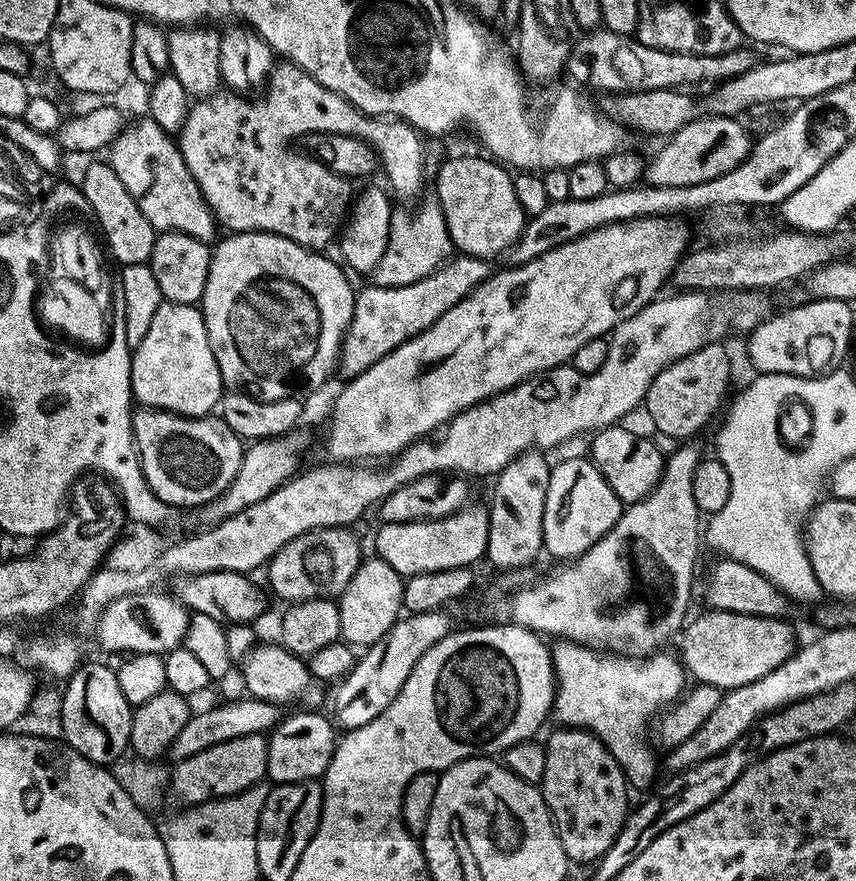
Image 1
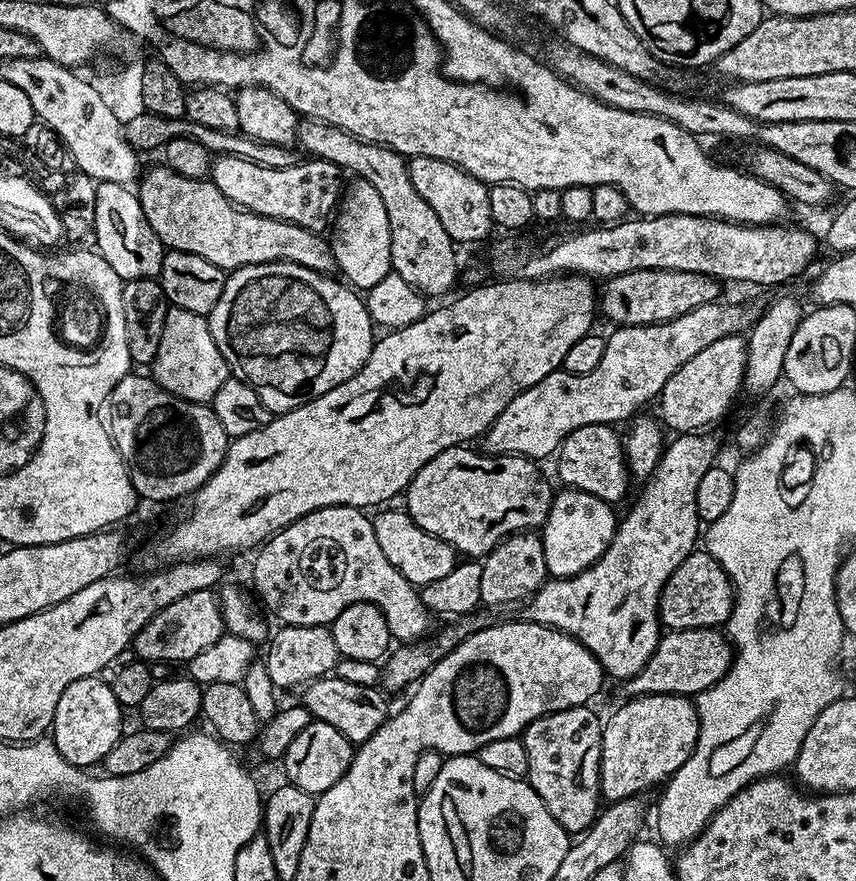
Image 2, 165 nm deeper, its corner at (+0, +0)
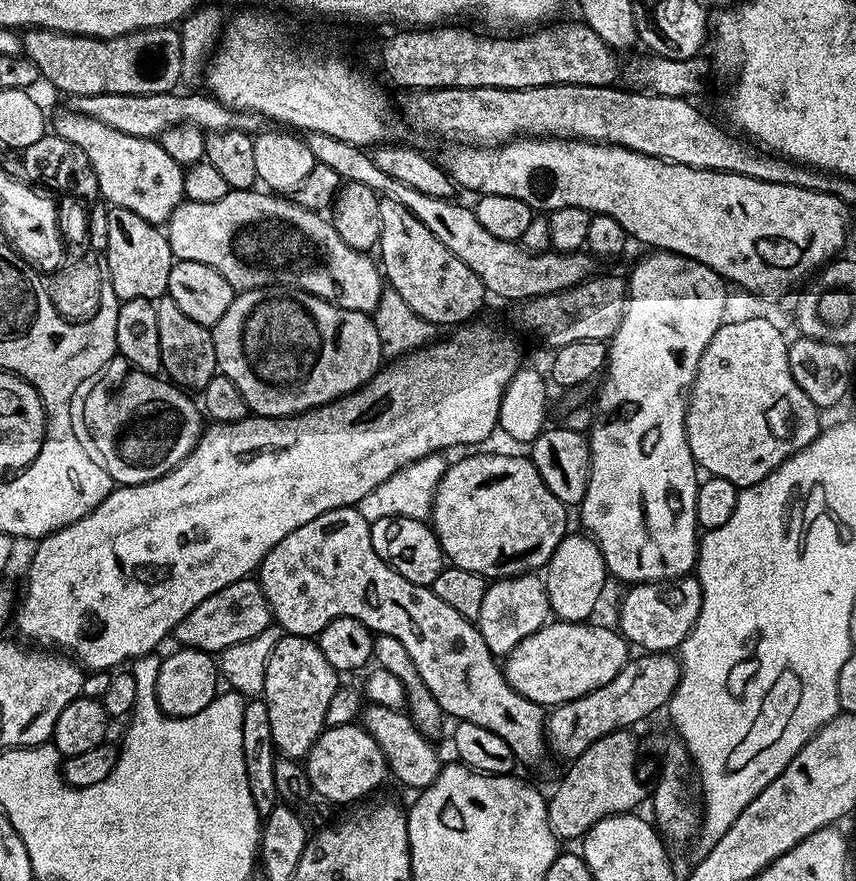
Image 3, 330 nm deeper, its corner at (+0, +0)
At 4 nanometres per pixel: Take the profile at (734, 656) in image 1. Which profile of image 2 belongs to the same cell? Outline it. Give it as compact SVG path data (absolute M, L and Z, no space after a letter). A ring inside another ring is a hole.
M694 628L677 632L668 630L661 635L654 654L650 654L650 662L646 662L636 676L623 681L622 688L632 698L654 694L695 698L730 671L733 659L733 645L720 628Z

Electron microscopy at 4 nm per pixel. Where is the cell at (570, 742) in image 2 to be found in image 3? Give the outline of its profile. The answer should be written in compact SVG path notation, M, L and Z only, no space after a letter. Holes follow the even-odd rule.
M355 507L335 508L314 518L314 522L306 522L306 526L298 526L298 530L294 530L294 534L286 534L286 538L282 538L282 542L278 542L278 546L274 546L274 550L270 550L270 554L266 554L266 558L261 562L258 569L258 583L260 589L266 594L266 602L272 611L273 621L283 628L287 635L316 638L334 618L342 618L343 616L358 618L358 622L365 624L372 633L390 634L390 638L398 638L398 642L402 642L402 646L406 646L410 658L414 658L414 666L418 666L418 674L422 674L422 682L426 682L426 690L430 690L430 694L434 694L434 702L438 702L440 711L444 713L445 717L452 719L453 716L453 721L456 722L469 720L474 722L474 726L483 726L485 730L498 734L498 738L502 738L502 742L506 742L506 746L510 746L510 750L514 750L517 761L521 765L536 764L543 758L544 752L546 753L545 705L530 702L530 698L518 694L518 690L514 690L508 685L503 667L498 663L497 657L492 655L490 646L486 646L479 627L473 621L462 618L462 614L458 614L458 610L453 610L447 602L442 602L442 598L438 598L438 594L434 594L429 585L415 584L402 578L402 574L398 574L398 570L391 568L387 560L378 558L378 554L374 550L374 542L370 542L370 521L362 518L362 514Z

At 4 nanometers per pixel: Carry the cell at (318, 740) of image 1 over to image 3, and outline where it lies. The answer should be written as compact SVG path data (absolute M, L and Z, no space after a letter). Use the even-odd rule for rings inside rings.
M359 723L325 727L308 751L306 769L313 793L332 806L348 804L368 796L384 779L389 779L388 763L372 735Z

